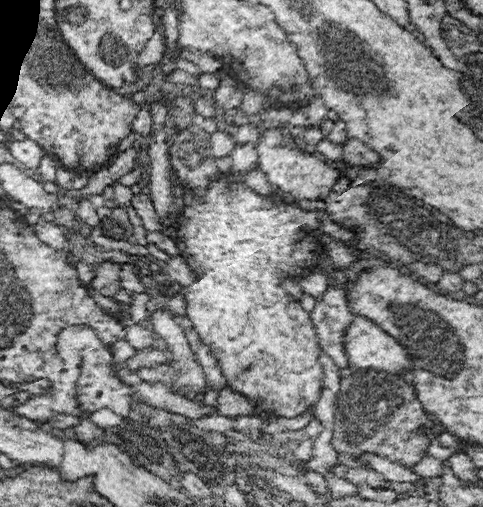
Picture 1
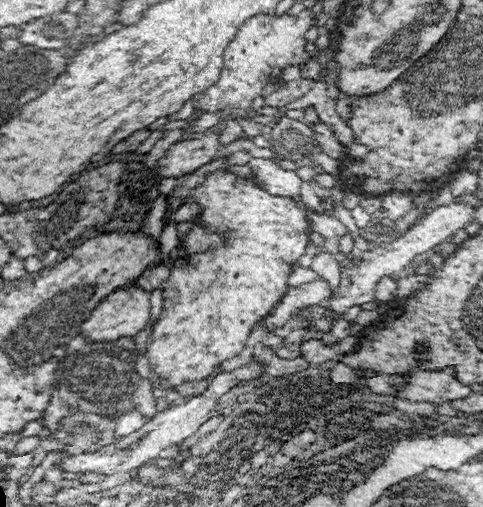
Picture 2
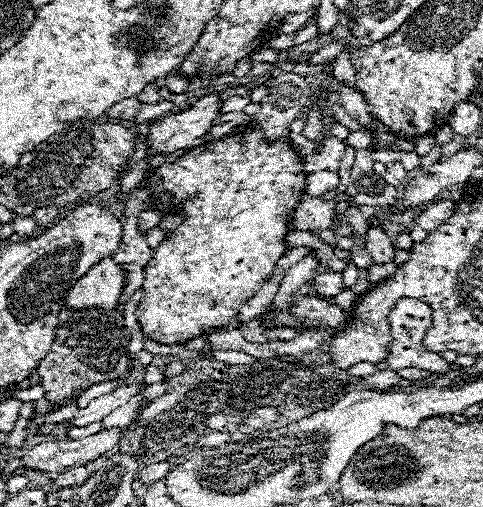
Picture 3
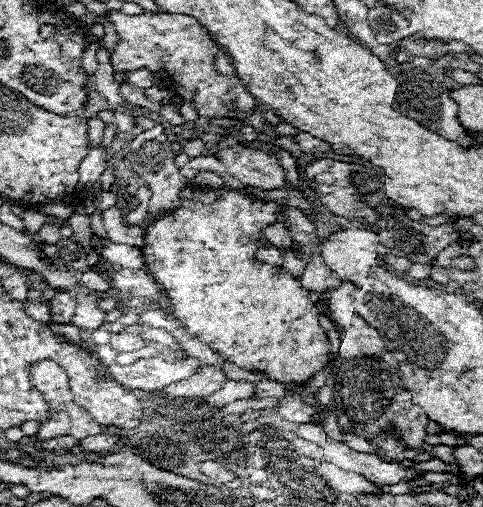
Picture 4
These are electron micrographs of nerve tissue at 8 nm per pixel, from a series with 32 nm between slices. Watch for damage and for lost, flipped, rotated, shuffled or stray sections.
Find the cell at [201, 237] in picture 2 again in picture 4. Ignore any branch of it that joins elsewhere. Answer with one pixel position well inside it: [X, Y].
[267, 255]

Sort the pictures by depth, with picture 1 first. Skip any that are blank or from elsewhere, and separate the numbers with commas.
1, 3, 4, 2

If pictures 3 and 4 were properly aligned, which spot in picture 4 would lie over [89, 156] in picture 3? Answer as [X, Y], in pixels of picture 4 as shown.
[348, 185]

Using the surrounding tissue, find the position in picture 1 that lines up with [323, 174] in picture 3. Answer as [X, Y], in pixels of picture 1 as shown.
[159, 236]

